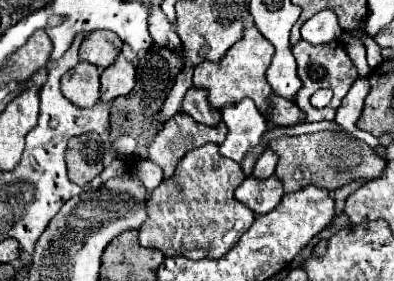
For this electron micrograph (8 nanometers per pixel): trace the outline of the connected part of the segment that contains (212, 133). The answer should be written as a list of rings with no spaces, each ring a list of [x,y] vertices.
[[[176,114],[164,122],[164,128],[156,134],[150,144],[150,160],[164,170],[164,178],[170,178],[176,170],[176,164],[184,158],[186,152],[200,148],[208,142],[222,144],[226,140],[226,124],[206,126],[196,122],[188,114]]]

